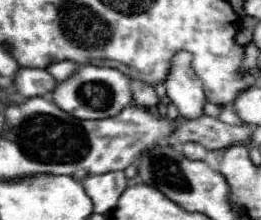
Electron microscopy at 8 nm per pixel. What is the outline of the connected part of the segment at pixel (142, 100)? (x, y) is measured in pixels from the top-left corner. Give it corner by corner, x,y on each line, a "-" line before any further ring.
132,80
132,96
138,106
144,106
144,108
158,106
158,94
154,92
154,86
142,80

